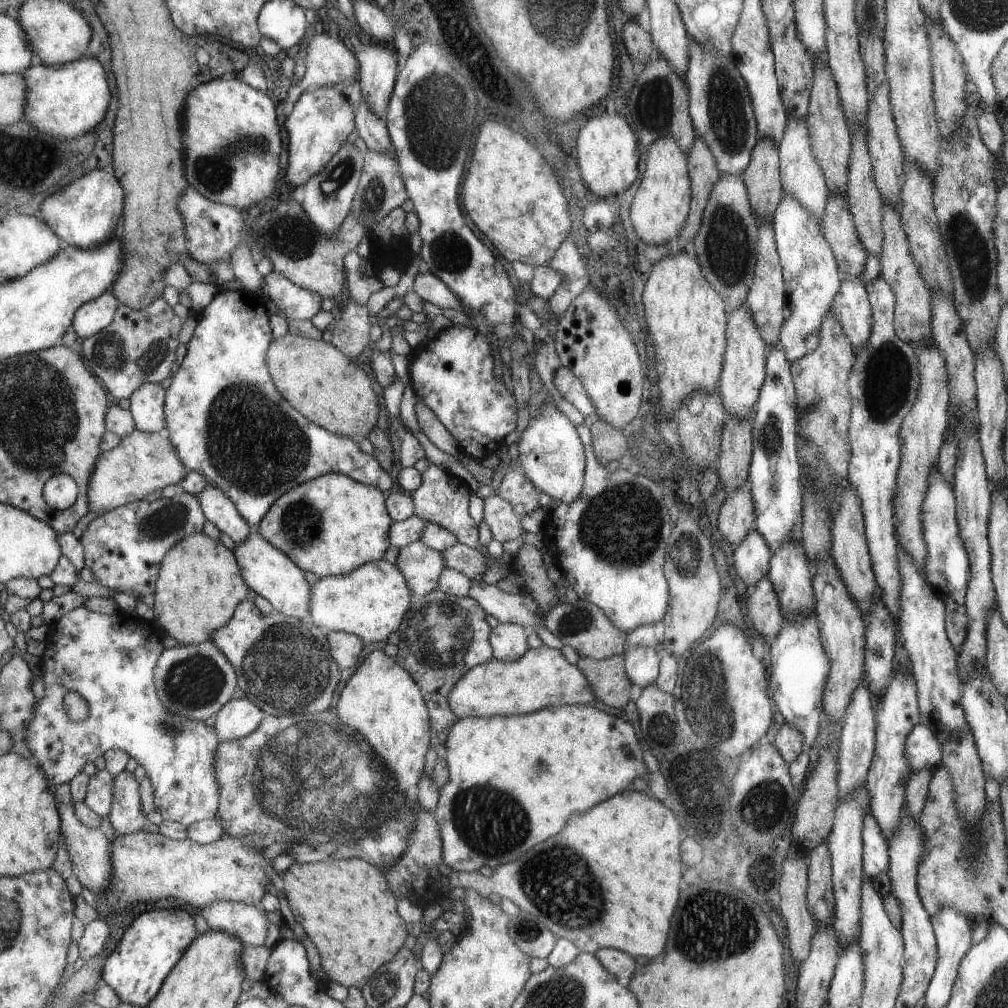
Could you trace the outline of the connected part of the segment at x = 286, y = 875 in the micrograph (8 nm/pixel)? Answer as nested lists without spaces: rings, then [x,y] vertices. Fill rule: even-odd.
[[[357,857],[346,859],[325,859],[312,863],[293,861],[278,875],[279,888],[284,892],[294,922],[300,924],[308,939],[313,943],[320,958],[320,965],[329,980],[342,984],[346,988],[360,989],[368,978],[392,960],[405,942],[405,924],[395,912],[395,895],[387,888],[383,872],[372,863]]]

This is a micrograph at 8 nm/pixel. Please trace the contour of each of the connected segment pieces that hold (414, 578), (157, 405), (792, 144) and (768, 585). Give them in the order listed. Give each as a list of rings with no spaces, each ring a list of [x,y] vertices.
[[[413,541],[398,550],[394,565],[407,580],[413,597],[420,597],[436,588],[441,572],[445,568],[440,551]]]
[[[145,383],[135,390],[130,398],[129,409],[133,413],[133,420],[137,430],[148,433],[163,433],[163,428],[166,425],[166,418],[164,417],[164,400],[165,390],[159,383]]]
[[[788,117],[787,128],[782,132],[782,139],[776,149],[780,159],[782,194],[792,195],[812,212],[815,219],[820,219],[824,206],[828,204],[829,190],[824,172],[813,156],[811,136],[808,134],[804,120]]]
[[[766,576],[753,586],[745,608],[753,628],[762,636],[763,642],[771,644],[775,641],[783,618],[772,582]]]

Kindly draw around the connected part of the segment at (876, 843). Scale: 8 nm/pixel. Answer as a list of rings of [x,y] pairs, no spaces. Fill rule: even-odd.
[[[867,814],[867,816],[865,816],[863,820],[861,836],[862,868],[864,871],[864,875],[866,875],[866,877],[871,880],[873,880],[878,874],[886,873],[888,867],[887,840],[885,840],[884,836],[881,834],[881,831],[876,824],[877,821],[871,816],[871,814]]]

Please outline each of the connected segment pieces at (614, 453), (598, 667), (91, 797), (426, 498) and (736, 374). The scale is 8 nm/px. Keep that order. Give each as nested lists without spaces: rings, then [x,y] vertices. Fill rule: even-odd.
[[[594,418],[589,429],[592,449],[601,464],[605,465],[629,452],[626,432],[612,427],[601,418]]]
[[[623,655],[599,660],[579,657],[574,665],[584,673],[591,684],[595,701],[603,702],[611,708],[623,708],[627,704],[632,682],[624,669]]]
[[[106,768],[96,771],[90,777],[88,795],[84,802],[99,816],[110,816],[114,795],[114,780],[116,776]]]
[[[429,463],[420,474],[420,485],[408,495],[412,498],[413,515],[425,523],[433,523],[456,536],[457,542],[474,549],[475,543],[483,538],[483,528],[467,512],[471,491],[467,483],[447,470]]]
[[[743,304],[729,313],[725,334],[727,335],[727,348],[724,350],[723,368],[720,370],[717,393],[727,416],[732,415],[741,419],[748,415],[752,416],[760,386],[764,382],[766,344],[759,334],[752,312]]]

